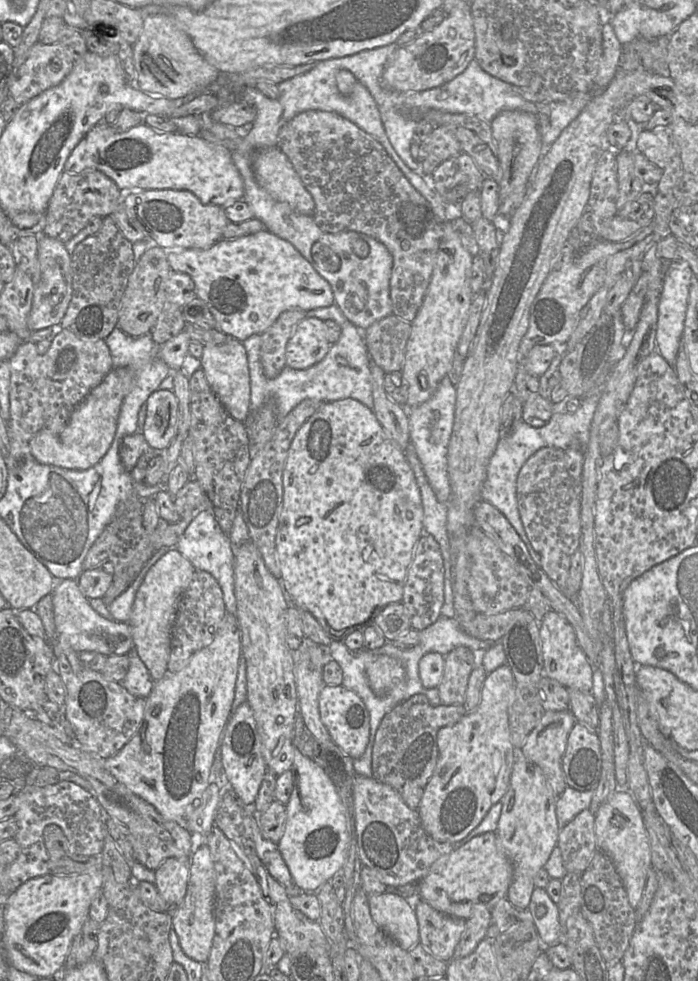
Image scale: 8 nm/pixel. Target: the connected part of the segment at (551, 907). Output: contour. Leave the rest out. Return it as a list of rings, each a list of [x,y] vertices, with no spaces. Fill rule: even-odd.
[[[539,887],[533,889],[527,909],[532,914],[532,919],[540,939],[540,951],[541,946],[548,947],[563,943],[563,931],[559,922],[558,906],[552,901],[545,889]]]

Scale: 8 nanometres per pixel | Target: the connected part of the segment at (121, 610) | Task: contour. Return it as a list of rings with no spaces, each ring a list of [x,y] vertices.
[[[162,547],[160,550],[157,550],[143,566],[135,580],[123,593],[110,603],[108,610],[114,620],[128,623],[137,590],[142,584],[148,570],[170,550],[168,547]]]

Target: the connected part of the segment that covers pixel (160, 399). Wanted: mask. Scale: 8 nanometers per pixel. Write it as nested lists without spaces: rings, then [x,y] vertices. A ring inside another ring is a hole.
[[[156,390],[146,401],[143,436],[150,447],[166,449],[176,435],[178,401],[173,391]]]

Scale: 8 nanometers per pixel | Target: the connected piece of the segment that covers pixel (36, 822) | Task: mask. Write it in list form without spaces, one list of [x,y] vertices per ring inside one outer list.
[[[59,780],[55,784],[44,787],[25,785],[18,788],[15,795],[14,817],[18,824],[18,831],[14,839],[19,845],[19,854],[7,866],[7,875],[11,882],[10,893],[29,879],[51,874],[49,855],[43,839],[44,828],[49,824],[55,824],[62,829],[69,842],[69,850],[74,854],[85,856],[102,854],[105,840],[102,808],[94,794],[71,781]]]

